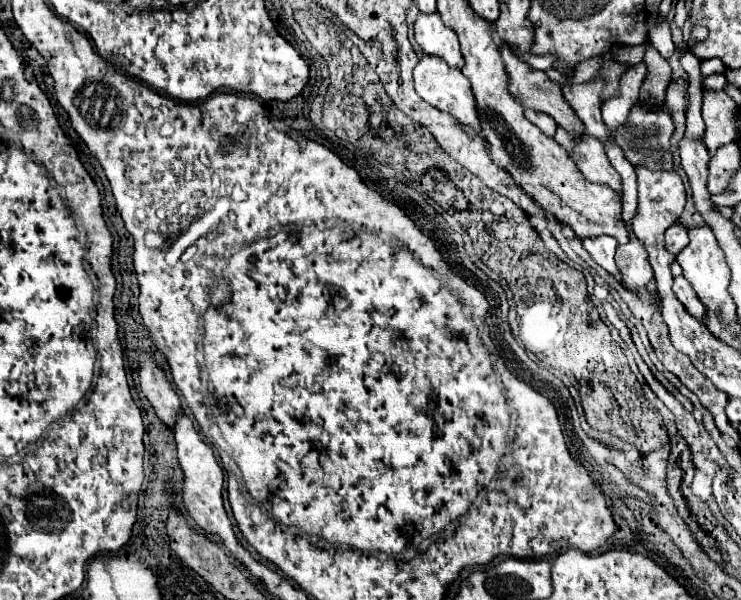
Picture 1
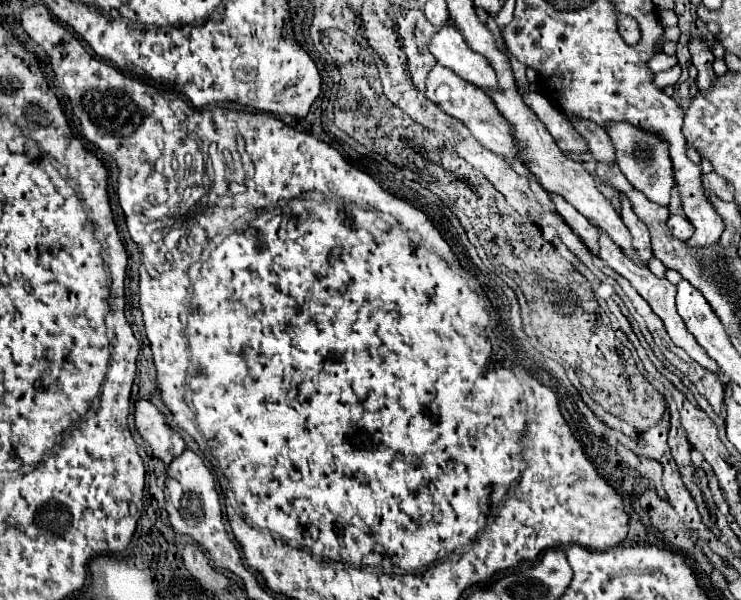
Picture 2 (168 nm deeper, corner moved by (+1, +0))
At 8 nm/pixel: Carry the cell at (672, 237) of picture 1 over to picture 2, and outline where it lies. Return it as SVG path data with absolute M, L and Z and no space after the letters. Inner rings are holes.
M669 215L667 225L669 225L669 229L675 233L675 237L679 237L679 239L683 239L683 241L687 241L687 239L693 235L693 231L695 231L695 227L693 227L693 225L687 221L687 217L683 217L683 215Z

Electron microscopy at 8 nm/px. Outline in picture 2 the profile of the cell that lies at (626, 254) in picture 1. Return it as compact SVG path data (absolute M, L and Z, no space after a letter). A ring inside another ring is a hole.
M619 193L619 201L621 201L621 219L633 235L633 247L639 251L641 259L647 263L653 255L647 225L643 225L643 221L639 221L639 217L635 217L635 211L631 209L631 201L627 201L627 197L623 197L623 193Z

